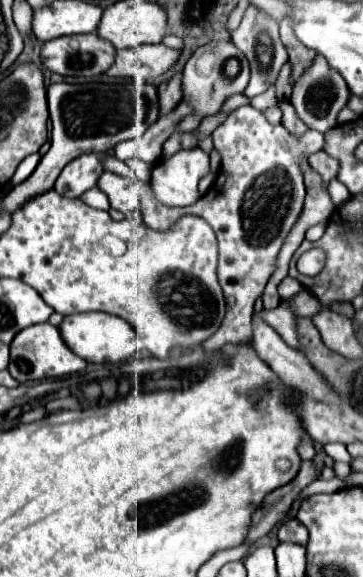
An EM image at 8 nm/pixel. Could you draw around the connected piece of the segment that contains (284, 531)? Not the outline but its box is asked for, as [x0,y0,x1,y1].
[278,520,308,546]

